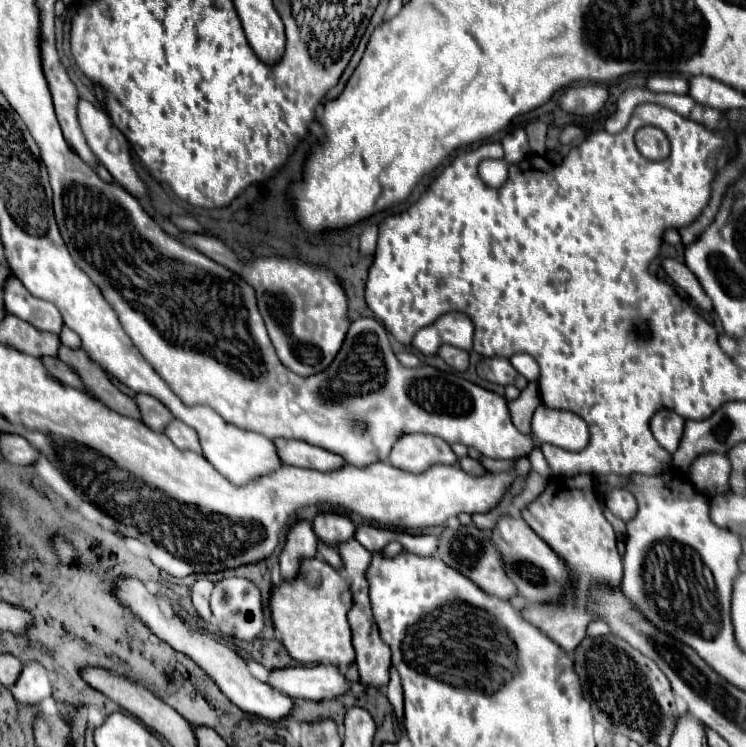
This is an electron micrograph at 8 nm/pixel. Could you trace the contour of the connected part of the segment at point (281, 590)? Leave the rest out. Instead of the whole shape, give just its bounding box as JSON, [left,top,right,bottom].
[270,558,354,668]

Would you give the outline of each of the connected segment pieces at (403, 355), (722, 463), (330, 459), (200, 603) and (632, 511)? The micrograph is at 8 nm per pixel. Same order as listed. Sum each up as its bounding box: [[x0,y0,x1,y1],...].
[[396,350,420,368],[689,454,730,492],[272,440,344,470],[192,578,212,620],[604,490,638,522]]

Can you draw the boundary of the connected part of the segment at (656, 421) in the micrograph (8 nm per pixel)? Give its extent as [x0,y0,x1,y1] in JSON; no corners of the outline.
[650,410,686,454]

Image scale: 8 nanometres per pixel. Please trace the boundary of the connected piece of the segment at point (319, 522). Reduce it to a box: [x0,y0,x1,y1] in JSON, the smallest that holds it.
[312,512,356,546]

